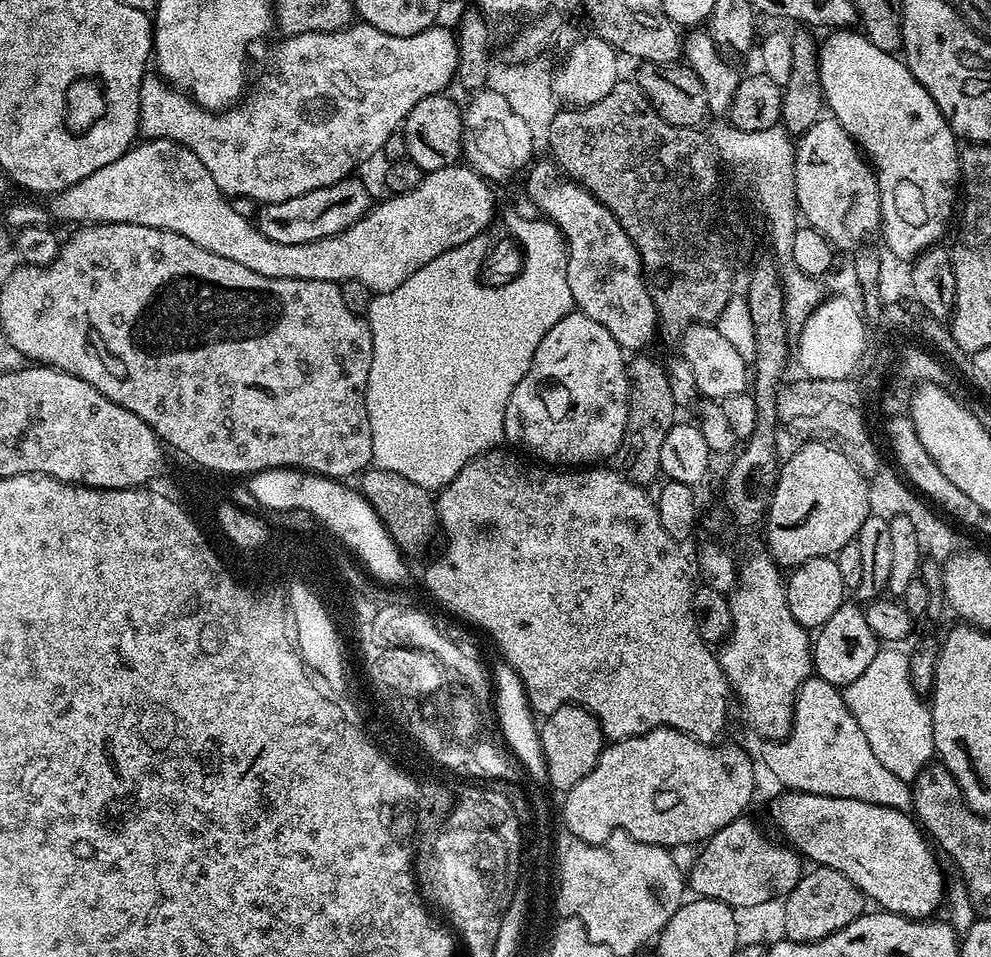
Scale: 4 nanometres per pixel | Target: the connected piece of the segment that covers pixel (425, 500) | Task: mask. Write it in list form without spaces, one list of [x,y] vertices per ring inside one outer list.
[[[375,466],[359,473],[359,480],[359,492],[377,512],[402,553],[416,552],[431,542],[438,517],[434,496],[429,489],[410,482],[410,478],[402,478],[402,474],[394,474],[394,470],[382,470]]]

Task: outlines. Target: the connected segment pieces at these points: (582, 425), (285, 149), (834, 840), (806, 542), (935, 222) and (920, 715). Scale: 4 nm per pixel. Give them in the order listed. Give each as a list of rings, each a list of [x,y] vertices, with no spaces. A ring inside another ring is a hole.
[[[579,310],[569,311],[567,314],[561,315],[560,320],[554,322],[554,326],[550,326],[550,330],[546,330],[542,342],[538,342],[538,350],[534,350],[534,358],[530,362],[522,382],[518,382],[518,386],[514,386],[514,394],[510,394],[510,402],[506,402],[504,440],[507,443],[517,444],[518,447],[525,448],[528,452],[533,452],[540,459],[537,461],[543,462],[548,466],[596,466],[601,462],[608,462],[608,459],[616,451],[618,453],[621,451],[624,443],[624,431],[628,421],[628,393],[626,356],[621,349],[620,343],[613,338],[610,330],[606,330],[606,326],[598,326],[598,322],[594,322],[594,318],[584,315]]]
[[[353,22],[347,28],[339,28],[336,32],[307,32],[297,36],[289,36],[281,39],[281,44],[276,48],[276,72],[272,72],[264,80],[264,85],[257,90],[256,96],[247,97],[245,102],[237,103],[235,106],[220,111],[212,111],[200,107],[191,96],[175,87],[169,86],[159,75],[145,75],[140,83],[140,129],[139,135],[150,140],[174,140],[178,144],[184,144],[210,170],[210,178],[218,182],[221,193],[231,198],[234,196],[245,196],[264,204],[277,204],[286,198],[298,198],[310,190],[318,190],[322,186],[330,186],[339,180],[347,180],[353,175],[352,172],[359,164],[367,162],[371,156],[379,157],[384,150],[386,138],[397,131],[403,125],[404,119],[414,110],[416,103],[427,96],[439,96],[445,91],[448,83],[453,83],[456,66],[459,64],[458,50],[456,49],[456,37],[450,31],[433,26],[423,30],[413,31],[411,34],[397,34],[392,30],[375,28],[363,22]]]
[[[789,790],[780,793],[782,793],[781,796],[773,802],[770,808],[770,814],[774,817],[774,822],[780,830],[781,836],[779,837],[789,847],[795,848],[805,861],[813,860],[811,862],[813,865],[821,868],[833,868],[842,874],[846,874],[846,878],[850,878],[850,882],[854,882],[854,886],[858,886],[865,897],[871,903],[873,900],[876,903],[873,905],[879,906],[883,911],[896,912],[899,916],[909,916],[912,920],[927,921],[929,918],[935,917],[932,915],[939,910],[940,903],[944,900],[944,876],[940,873],[940,864],[936,861],[937,853],[934,851],[929,837],[925,835],[920,824],[908,812],[899,812],[897,809],[890,809],[884,805],[871,805],[870,802],[855,801],[854,798],[815,796],[812,793]]]
[[[804,442],[800,449],[787,461],[781,463],[780,476],[776,479],[776,488],[772,492],[772,501],[768,504],[766,525],[768,524],[767,551],[781,569],[791,570],[802,562],[810,562],[810,558],[823,556],[835,557],[842,546],[853,543],[862,530],[862,522],[866,522],[868,509],[868,480],[860,473],[859,467],[846,454],[828,444]]]
[[[832,30],[825,36],[828,37],[822,40],[818,51],[820,54],[820,85],[824,91],[824,103],[827,111],[851,134],[852,139],[862,149],[875,171],[876,185],[880,191],[880,227],[882,229],[882,237],[884,236],[884,244],[889,248],[888,252],[893,257],[907,262],[911,261],[925,249],[929,249],[937,242],[943,241],[940,239],[943,238],[944,231],[948,228],[948,219],[952,216],[952,203],[955,200],[957,203],[958,185],[962,180],[960,175],[960,153],[962,148],[958,143],[958,137],[946,122],[944,115],[938,110],[934,98],[930,98],[928,91],[920,85],[918,78],[914,78],[914,74],[908,69],[907,63],[899,55],[878,50],[878,46],[871,44],[867,36],[856,30]]]
[[[884,646],[874,654],[874,662],[854,682],[843,685],[842,693],[850,714],[857,719],[878,761],[891,774],[907,782],[915,781],[921,770],[933,763],[934,726],[932,710],[922,701],[910,674],[910,656],[900,646]]]

